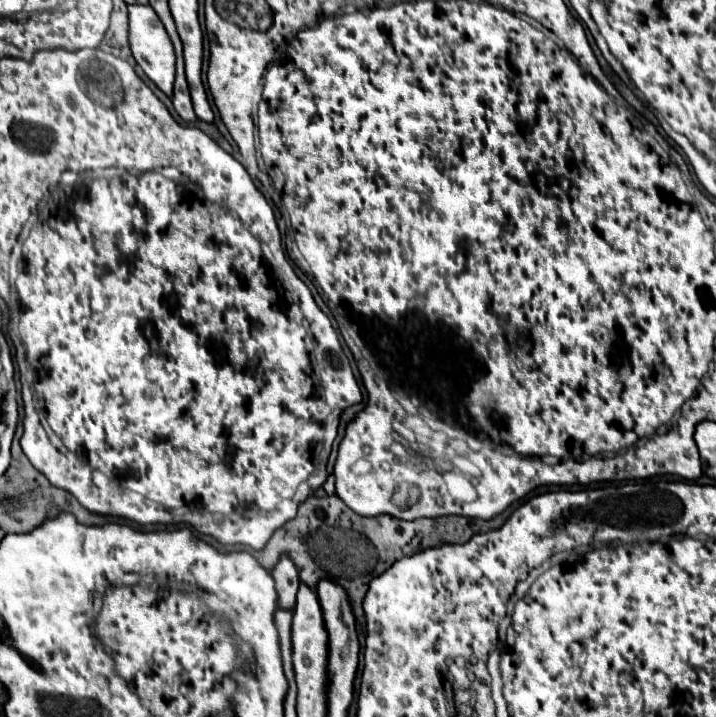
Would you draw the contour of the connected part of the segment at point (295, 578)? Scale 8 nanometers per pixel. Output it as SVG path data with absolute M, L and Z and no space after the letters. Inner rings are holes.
M281 556L279 564L271 570L271 576L275 580L275 588L279 594L279 606L281 608L293 608L295 606L295 594L299 588L299 574L289 556Z

